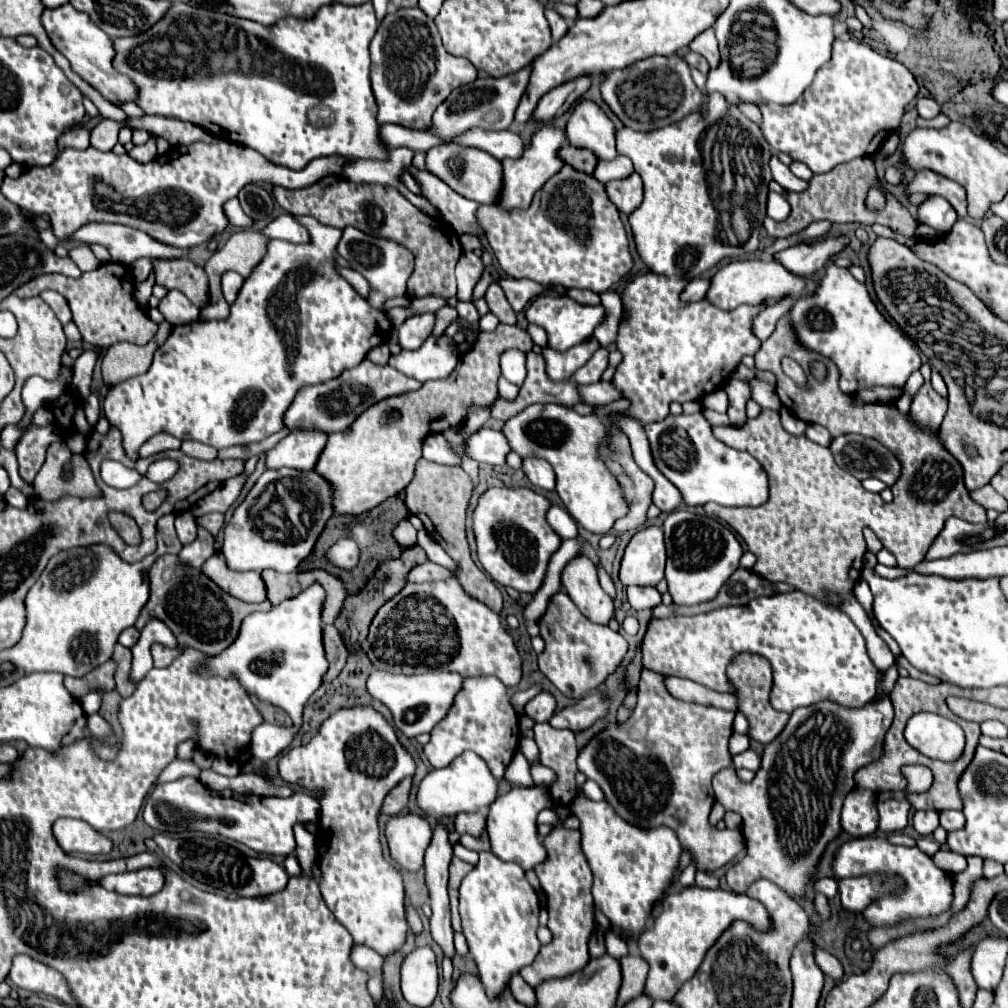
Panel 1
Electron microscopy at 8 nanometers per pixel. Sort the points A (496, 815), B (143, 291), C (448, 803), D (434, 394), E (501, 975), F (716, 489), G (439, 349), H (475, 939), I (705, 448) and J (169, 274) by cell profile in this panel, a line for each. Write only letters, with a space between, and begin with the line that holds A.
A
B
C
D
E H
F I
G
J

